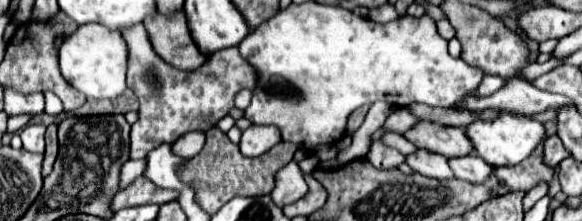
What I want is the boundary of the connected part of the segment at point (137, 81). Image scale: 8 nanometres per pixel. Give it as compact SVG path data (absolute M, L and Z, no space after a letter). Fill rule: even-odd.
M134 26L134 30L126 30L126 34L122 34L122 36L126 38L128 54L130 54L130 58L128 58L128 86L132 88L140 100L140 118L136 124L132 124L132 132L130 132L132 158L144 158L152 148L158 148L162 142L174 142L176 138L180 138L186 132L192 132L198 128L206 130L206 128L214 126L234 106L234 94L238 90L254 88L254 82L256 82L254 68L250 68L250 64L246 64L246 60L240 58L238 48L220 50L218 54L208 56L208 60L198 70L184 72L184 70L174 70L172 66L166 66L166 62L162 62L162 58L158 58L158 54L154 54L154 50L146 38L144 26Z

